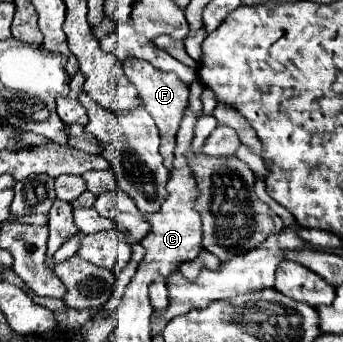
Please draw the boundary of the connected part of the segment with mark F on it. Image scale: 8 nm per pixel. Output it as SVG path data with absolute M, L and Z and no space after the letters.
M125 60L123 68L125 68L125 76L129 78L129 82L137 88L145 110L151 114L151 118L155 120L155 124L159 128L159 134L161 134L159 152L163 156L165 168L171 170L171 166L173 166L173 150L175 150L175 134L177 134L181 116L183 116L183 110L187 106L189 88L173 72L161 72L161 70L153 68L149 62L143 62L143 60Z

